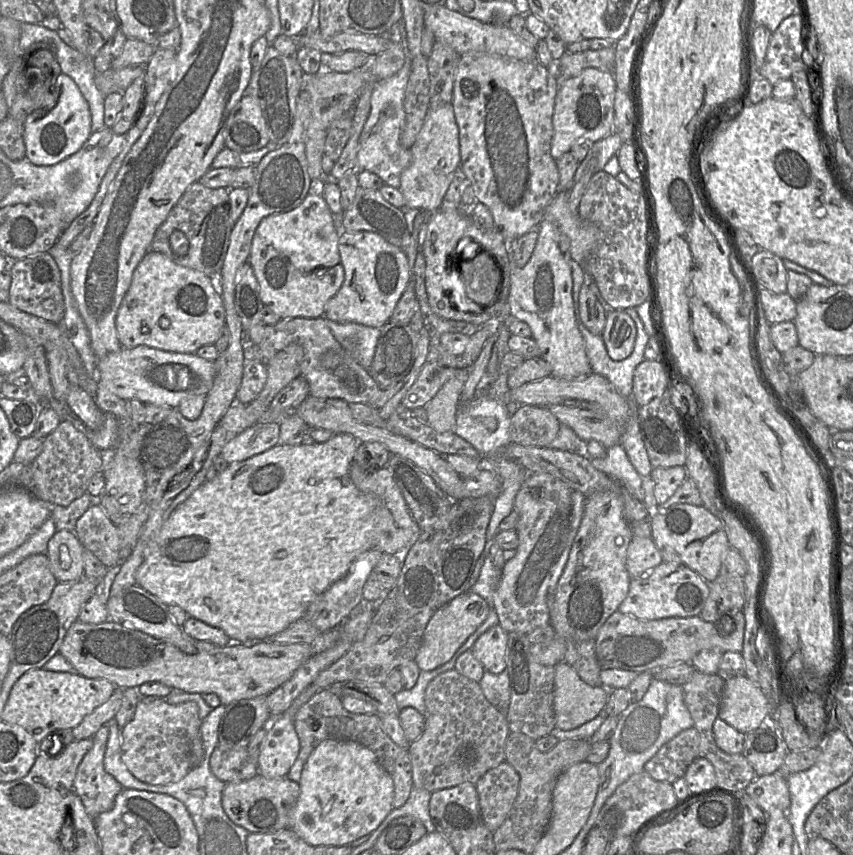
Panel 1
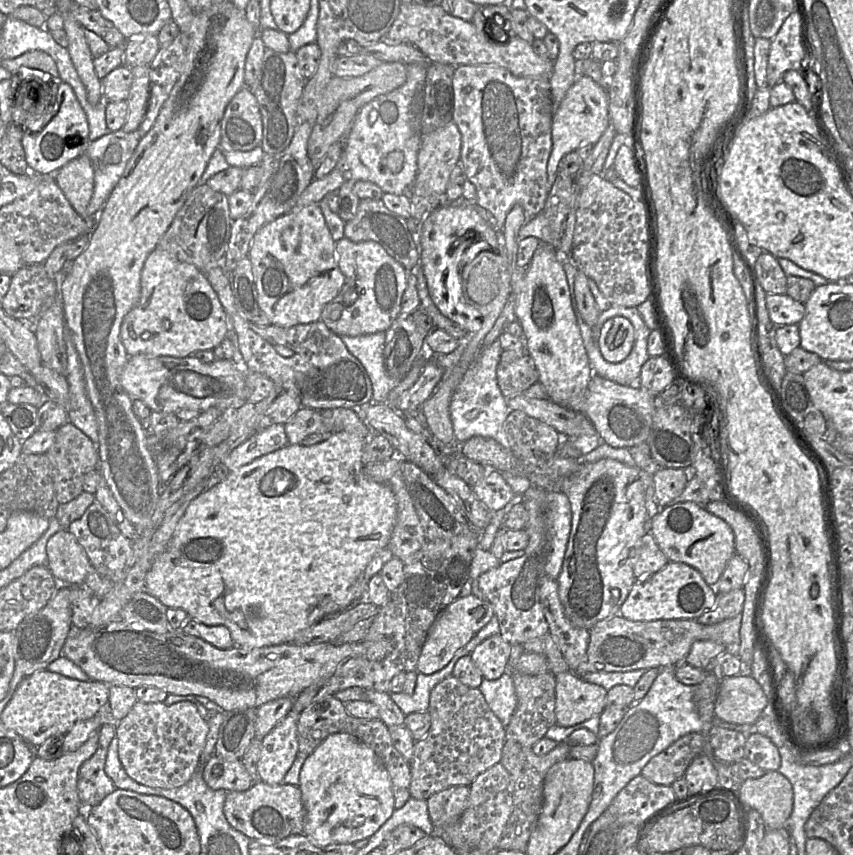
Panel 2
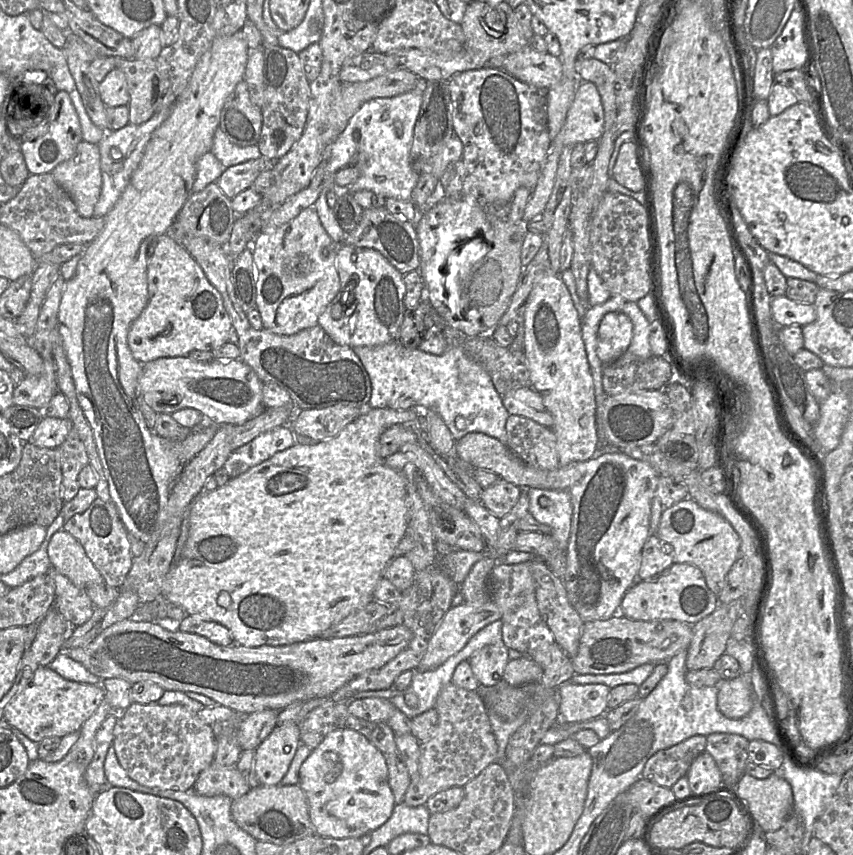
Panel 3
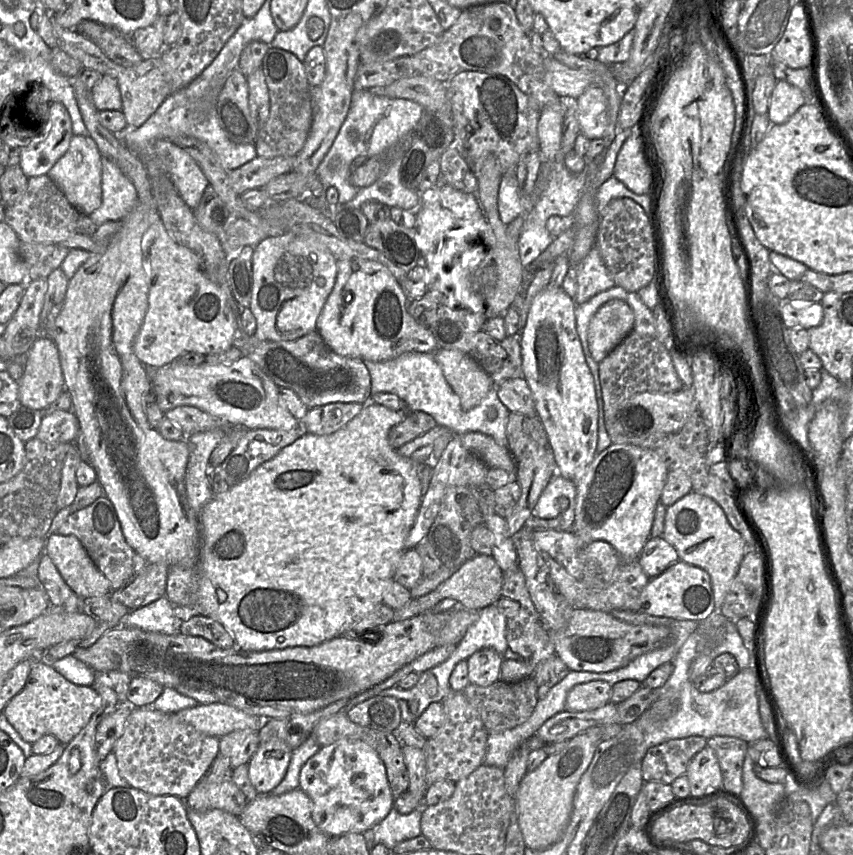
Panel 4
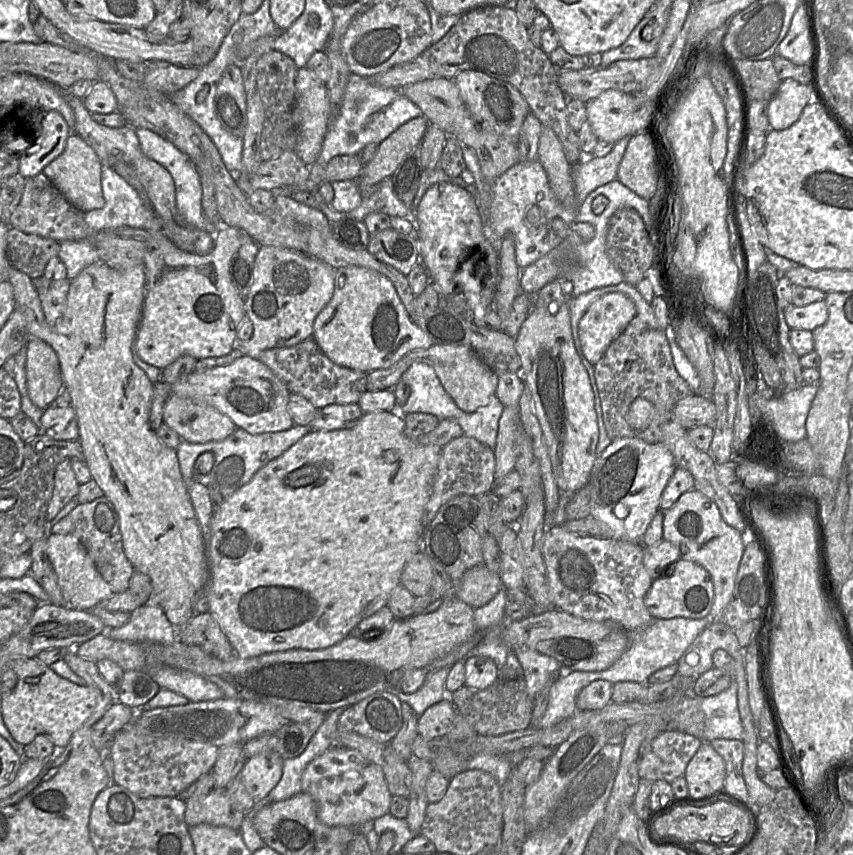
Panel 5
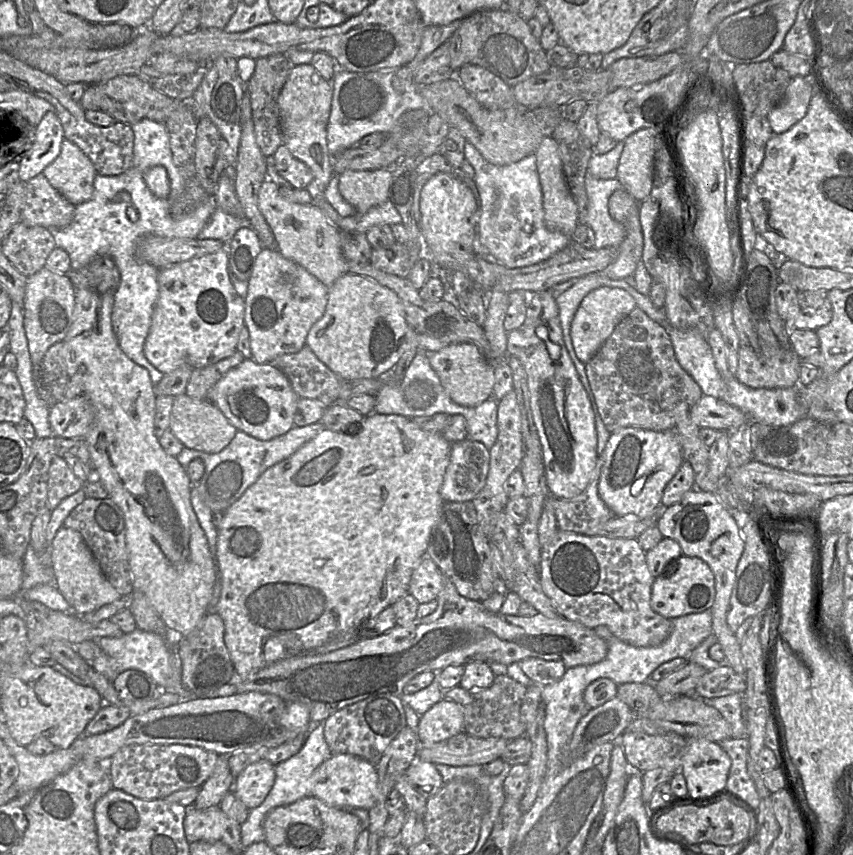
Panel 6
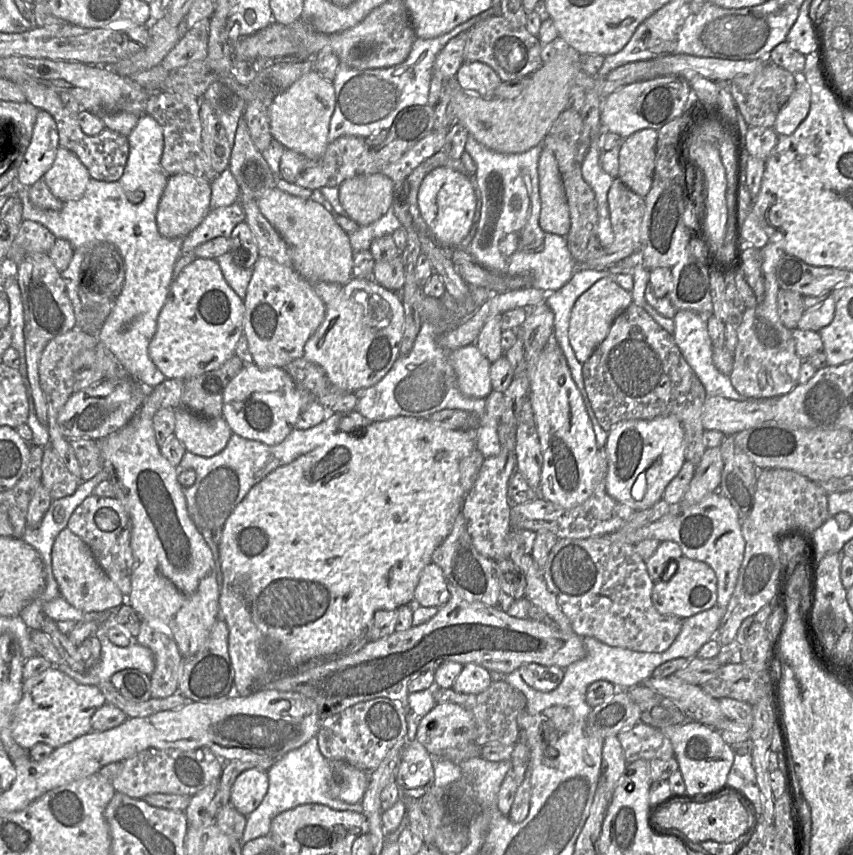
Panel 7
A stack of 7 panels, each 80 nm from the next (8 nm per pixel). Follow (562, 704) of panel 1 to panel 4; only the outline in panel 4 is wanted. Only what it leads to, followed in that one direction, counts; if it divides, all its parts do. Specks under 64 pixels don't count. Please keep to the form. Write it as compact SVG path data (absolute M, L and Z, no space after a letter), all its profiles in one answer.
M606 681L575 685L566 697L566 710L582 712L600 708L610 702L612 686Z

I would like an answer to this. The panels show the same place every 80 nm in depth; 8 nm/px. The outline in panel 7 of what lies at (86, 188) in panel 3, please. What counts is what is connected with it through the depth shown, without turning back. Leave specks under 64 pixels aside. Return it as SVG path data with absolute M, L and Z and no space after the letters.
M59 146L55 160L44 174L44 181L54 196L62 201L81 198L91 179L88 169L75 153Z

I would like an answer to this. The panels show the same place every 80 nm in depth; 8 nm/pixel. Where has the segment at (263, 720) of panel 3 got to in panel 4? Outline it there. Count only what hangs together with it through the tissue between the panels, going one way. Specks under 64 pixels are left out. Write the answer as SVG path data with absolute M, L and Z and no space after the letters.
M236 730L220 738L219 753L230 760L232 769L248 764L260 746L259 730Z

